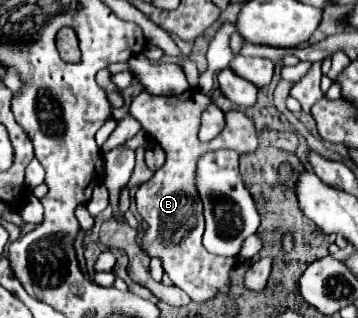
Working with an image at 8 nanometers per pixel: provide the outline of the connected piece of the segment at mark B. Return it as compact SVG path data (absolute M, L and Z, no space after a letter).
M190 88L185 94L173 96L173 100L171 96L151 96L147 92L141 92L137 98L133 98L129 114L167 154L163 168L159 168L151 180L141 184L135 194L137 212L149 224L143 236L143 250L149 256L159 256L163 260L163 270L169 274L175 286L189 294L193 302L205 302L217 290L229 290L229 270L235 266L237 260L215 256L201 244L205 220L201 198L197 196L197 160L205 152L219 148L233 148L239 154L253 152L258 148L258 139L251 118L247 118L243 112L227 112L227 124L223 132L215 140L201 144L197 140L199 116L205 106L211 104L211 98L200 93L197 88Z

